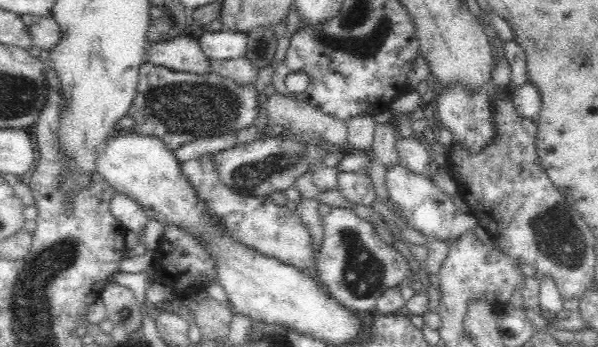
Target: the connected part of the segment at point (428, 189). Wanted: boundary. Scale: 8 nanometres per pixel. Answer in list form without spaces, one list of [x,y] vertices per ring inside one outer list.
[[[396,163],[396,165],[385,167],[384,180],[386,180],[389,199],[399,205],[406,222],[427,239],[441,239],[450,244],[454,239],[458,239],[464,231],[474,230],[476,227],[476,216],[468,211],[458,210],[450,195],[434,184],[430,176],[414,174],[408,168]]]

